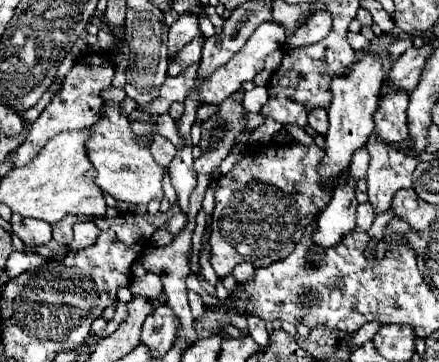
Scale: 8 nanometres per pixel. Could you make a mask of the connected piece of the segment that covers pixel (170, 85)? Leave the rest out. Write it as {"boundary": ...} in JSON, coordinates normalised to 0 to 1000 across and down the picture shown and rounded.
{"boundary":[[[437,177],[431,188],[424,188],[412,199],[412,210],[399,210],[399,215],[380,215],[367,238],[367,260],[362,260],[362,276],[339,287],[339,293],[326,293],[326,304],[344,309],[344,315],[376,315],[385,304],[385,287],[408,276],[417,282],[421,265],[451,240],[451,177]]]}

